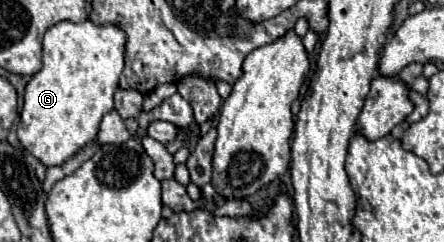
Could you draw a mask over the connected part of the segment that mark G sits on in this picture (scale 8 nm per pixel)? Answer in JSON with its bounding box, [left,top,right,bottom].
[18,20,126,168]

